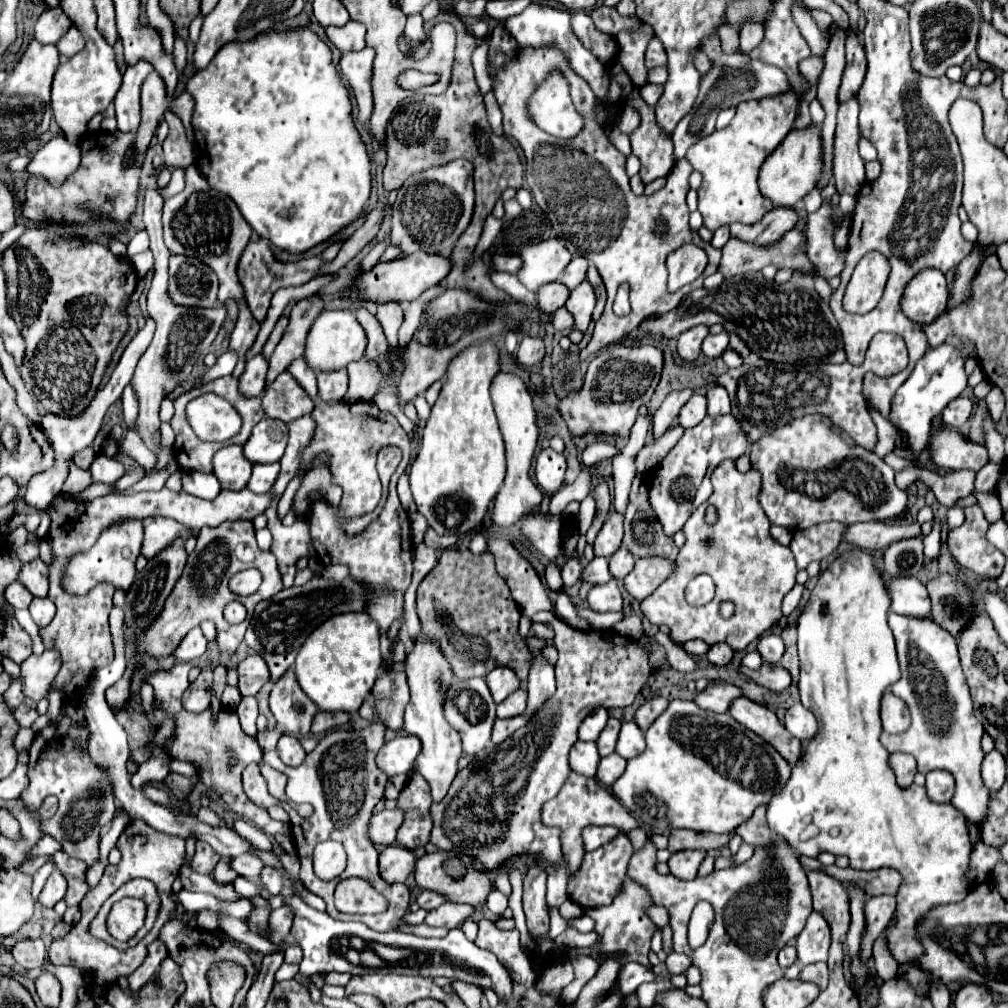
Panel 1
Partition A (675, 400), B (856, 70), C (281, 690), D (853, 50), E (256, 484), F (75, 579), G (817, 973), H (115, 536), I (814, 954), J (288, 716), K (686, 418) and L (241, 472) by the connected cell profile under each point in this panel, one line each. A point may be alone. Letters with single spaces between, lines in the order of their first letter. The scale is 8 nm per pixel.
A
B D
C J
E
F H
G
I
K
L

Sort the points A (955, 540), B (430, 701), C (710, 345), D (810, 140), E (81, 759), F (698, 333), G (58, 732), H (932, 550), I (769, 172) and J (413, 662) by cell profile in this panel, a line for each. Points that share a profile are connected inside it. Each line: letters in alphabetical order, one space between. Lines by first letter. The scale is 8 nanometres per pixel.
A
B J
C
D I
E G
F
H

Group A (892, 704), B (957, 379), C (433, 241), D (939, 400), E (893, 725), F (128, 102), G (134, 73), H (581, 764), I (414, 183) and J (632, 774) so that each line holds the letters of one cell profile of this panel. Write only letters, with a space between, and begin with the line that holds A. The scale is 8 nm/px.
A E
B D
C I
F G
H
J

